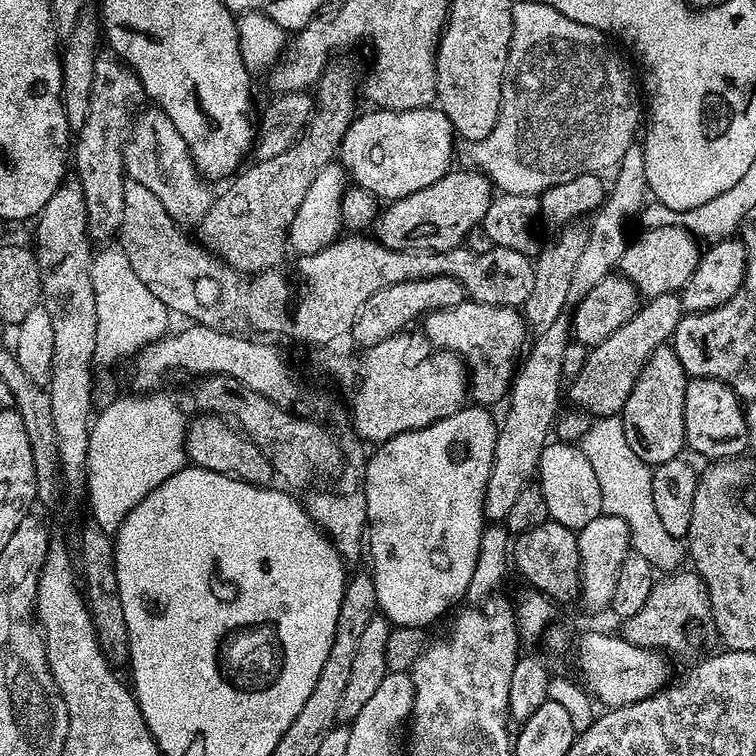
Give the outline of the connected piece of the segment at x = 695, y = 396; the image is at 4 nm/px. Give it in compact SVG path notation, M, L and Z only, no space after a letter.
M710 378L689 379L684 407L684 443L689 449L693 448L698 455L705 456L705 461L708 462L731 461L740 451L748 448L748 423L744 417L744 405L740 403L730 386Z

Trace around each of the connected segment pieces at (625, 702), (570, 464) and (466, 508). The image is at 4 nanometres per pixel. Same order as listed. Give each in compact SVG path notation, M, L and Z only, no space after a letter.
M588 632L581 638L577 648L575 645L574 656L575 652L576 668L580 671L579 679L583 687L599 703L601 700L605 709L630 706L634 702L640 702L642 698L650 698L670 680L669 657L663 651L634 646L620 634L611 636L608 632Z
M561 442L553 444L550 448L552 460L548 454L544 454L540 459L538 487L546 498L549 517L562 526L579 530L602 515L597 477L580 446Z
M465 406L454 414L434 422L430 426L422 426L418 430L410 430L398 434L394 438L383 441L376 453L368 456L365 466L365 496L368 521L366 529L366 556L372 559L370 571L374 582L376 607L385 620L395 627L416 627L427 629L455 600L464 600L468 594L470 578L474 576L474 562L478 560L478 550L482 542L482 534L486 527L484 514L484 495L486 494L487 479L490 478L491 467L494 465L495 440L498 420L491 416L489 409L484 406Z

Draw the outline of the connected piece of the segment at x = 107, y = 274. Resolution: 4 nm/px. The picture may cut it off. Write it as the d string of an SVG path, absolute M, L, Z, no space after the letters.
M118 244L106 246L101 251L99 249L93 255L90 274L95 292L95 356L93 363L97 367L106 368L126 358L131 359L140 349L167 335L168 324L172 319L171 313L167 306L143 285L141 278L134 273L129 258Z

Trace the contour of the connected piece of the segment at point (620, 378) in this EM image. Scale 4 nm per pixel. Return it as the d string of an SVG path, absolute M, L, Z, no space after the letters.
M675 292L653 296L645 306L637 307L636 315L614 330L610 338L595 345L589 351L586 362L582 366L582 374L570 381L566 388L566 396L573 400L592 418L604 416L619 417L626 406L626 398L630 398L630 390L634 390L634 382L638 382L638 374L642 374L642 366L654 354L658 347L671 341L678 322L682 319L680 297Z

